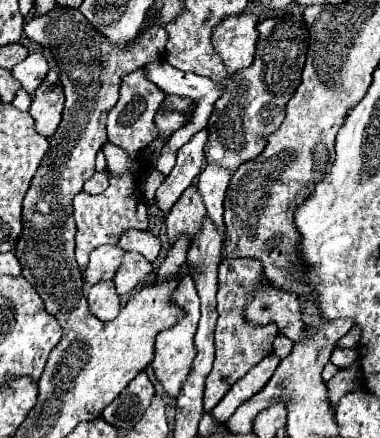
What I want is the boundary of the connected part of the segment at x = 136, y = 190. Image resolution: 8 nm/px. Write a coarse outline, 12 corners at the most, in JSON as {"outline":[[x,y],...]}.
{"outline":[[139,165],[73,198],[77,263],[127,229],[147,229]]}

